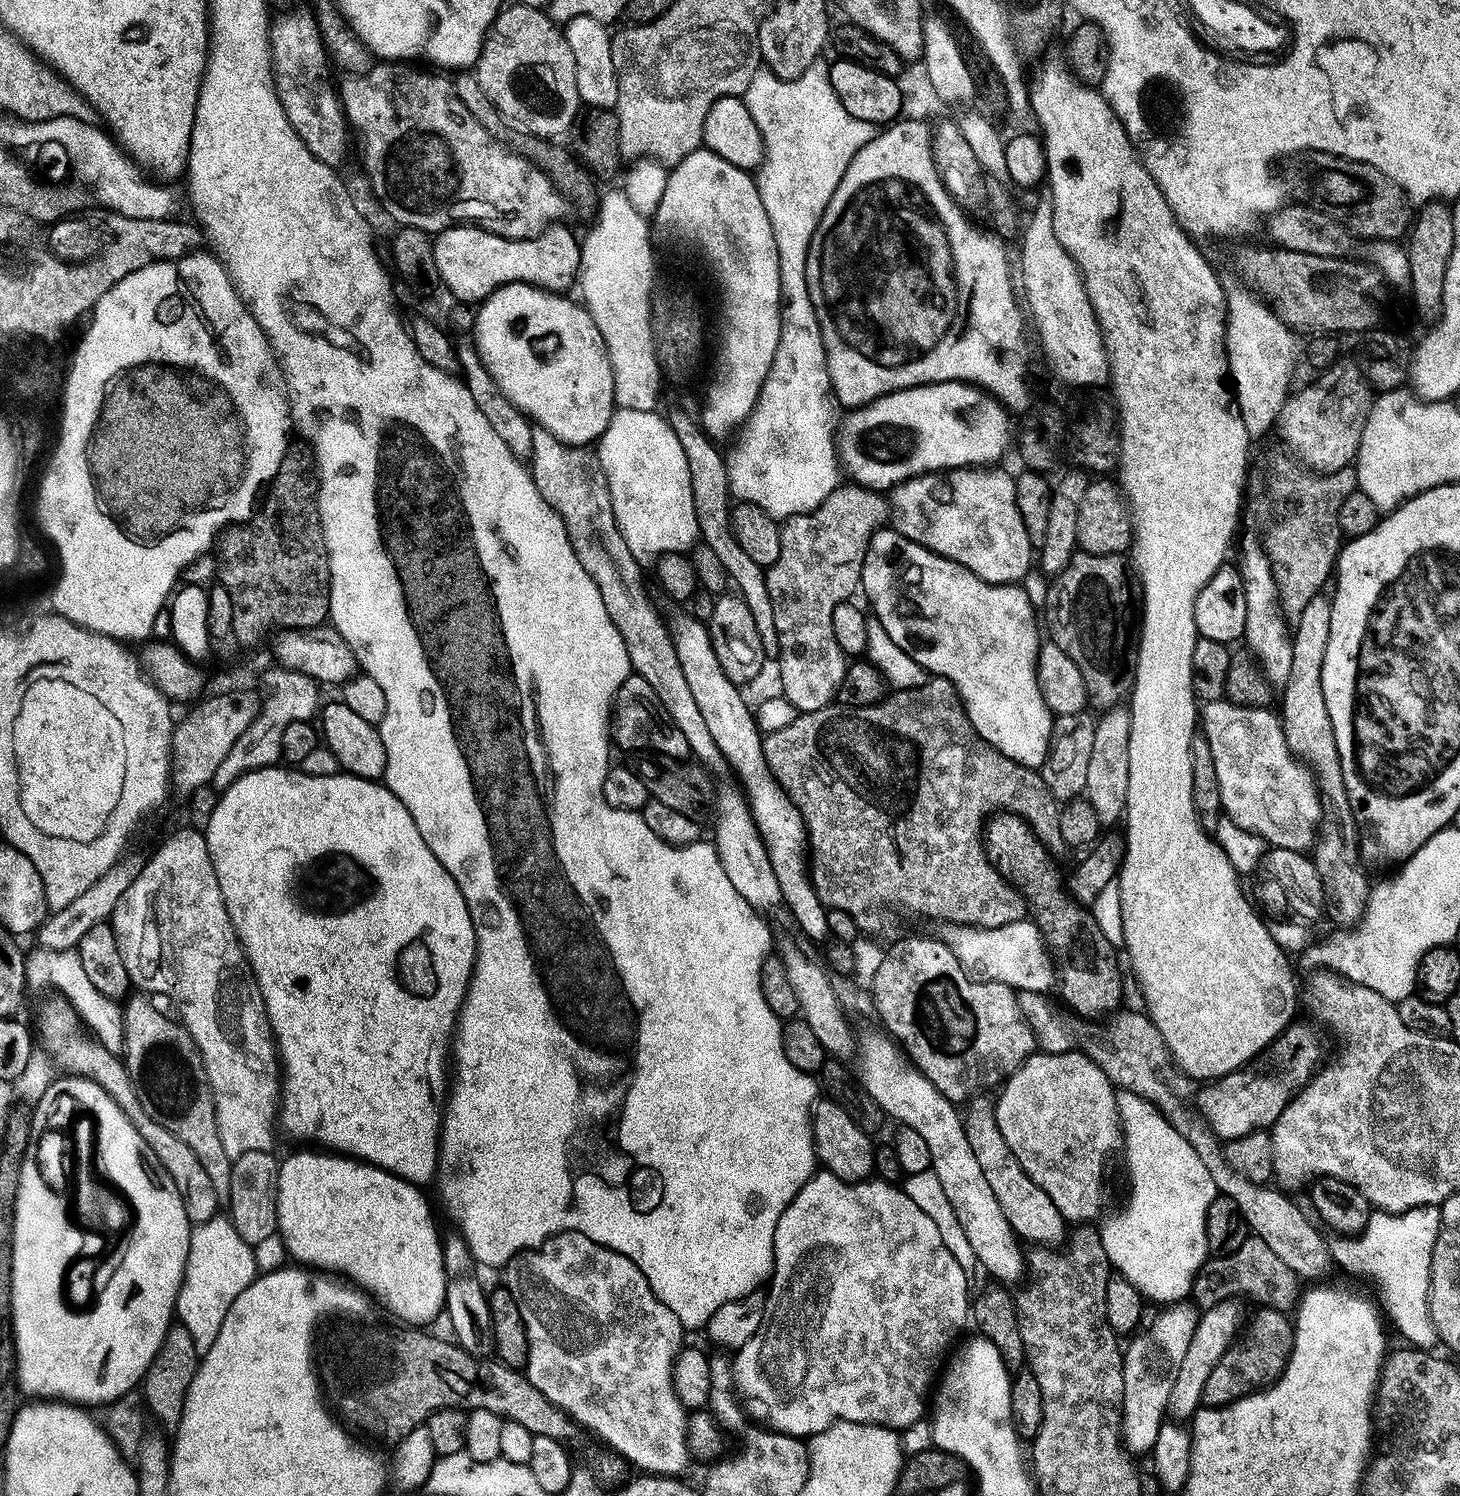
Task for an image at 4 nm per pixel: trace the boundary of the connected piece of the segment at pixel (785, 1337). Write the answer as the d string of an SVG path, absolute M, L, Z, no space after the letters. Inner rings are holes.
M817 1171L802 1186L802 1190L798 1190L786 1210L782 1210L782 1218L778 1218L778 1226L774 1230L774 1258L770 1277L772 1300L770 1296L767 1322L758 1326L754 1338L750 1338L746 1346L738 1349L735 1353L736 1360L734 1356L731 1377L749 1421L787 1436L811 1438L838 1420L855 1424L879 1424L882 1428L903 1430L925 1419L924 1399L927 1398L928 1391L930 1396L937 1383L938 1373L953 1347L952 1339L959 1334L960 1327L970 1320L967 1276L966 1269L956 1261L954 1254L950 1254L938 1226L934 1226L934 1218L922 1214L922 1210L918 1210L918 1206L914 1206L911 1198L904 1193L903 1187L879 1178L849 1182L838 1178L833 1172ZM804 1255L808 1255L808 1268L796 1268L803 1262Z

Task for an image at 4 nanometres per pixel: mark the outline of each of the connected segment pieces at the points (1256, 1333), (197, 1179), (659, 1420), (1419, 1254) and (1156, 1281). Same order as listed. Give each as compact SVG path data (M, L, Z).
M1260 1306L1255 1309L1248 1329L1241 1331L1222 1354L1218 1366L1206 1373L1206 1386L1202 1386L1201 1405L1206 1408L1224 1408L1236 1400L1259 1392L1274 1384L1282 1375L1292 1353L1294 1324L1285 1313L1276 1308Z
M55 999L46 1001L40 1008L41 1022L40 1032L38 1028L38 1040L43 1050L48 1053L51 1061L61 1073L64 1071L69 1072L72 1076L85 1076L88 1082L106 1090L106 1094L110 1094L110 1098L114 1098L114 1102L118 1102L118 1106L132 1119L132 1124L138 1130L138 1134L142 1134L142 1138L148 1143L150 1150L154 1150L155 1163L174 1182L174 1186L182 1198L182 1206L186 1210L189 1225L195 1226L202 1222L210 1222L210 1218L214 1218L218 1214L221 1204L214 1194L213 1184L210 1183L205 1167L198 1162L197 1155L190 1150L189 1146L186 1146L186 1143L176 1138L170 1130L166 1130L158 1122L152 1121L143 1112L123 1059L104 1048L95 1038L89 1038L87 1035L84 1037L80 1033L80 1030L82 1031L81 1019L75 1010L67 1000Z
M586 1237L584 1239L584 1248L578 1248L576 1258L570 1256L566 1258L564 1264L560 1266L554 1264L538 1264L538 1256L534 1254L534 1248L517 1252L516 1255L509 1258L507 1264L503 1265L504 1272L503 1287L510 1290L514 1302L518 1302L518 1310L522 1314L522 1322L526 1326L526 1338L528 1339L528 1363L526 1365L526 1375L539 1392L546 1394L554 1406L558 1406L562 1411L568 1413L581 1429L589 1428L598 1439L601 1445L607 1446L618 1456L623 1456L629 1465L637 1464L639 1471L644 1474L655 1474L657 1476L670 1476L673 1478L681 1475L687 1464L690 1464L690 1453L688 1450L688 1416L678 1402L678 1394L674 1394L672 1385L672 1367L676 1361L676 1355L679 1354L682 1345L685 1343L685 1328L678 1322L678 1314L670 1310L670 1306L663 1304L646 1282L646 1278L638 1270L630 1258L602 1246L598 1242Z
M1437 1205L1414 1207L1402 1213L1373 1211L1359 1236L1333 1235L1328 1241L1331 1261L1342 1266L1350 1274L1370 1276L1377 1284L1383 1298L1383 1311L1390 1316L1397 1330L1407 1339L1409 1345L1421 1351L1431 1351L1437 1347L1439 1336L1429 1314L1429 1272L1433 1256L1434 1242L1437 1241L1441 1224L1440 1208Z
M1123 1091L1117 1095L1116 1105L1122 1125L1122 1157L1128 1167L1128 1205L1099 1229L1100 1241L1108 1255L1109 1265L1127 1278L1141 1296L1149 1301L1157 1300L1160 1306L1171 1306L1191 1293L1193 1280L1205 1267L1204 1259L1209 1259L1206 1210L1218 1193L1194 1148L1170 1126L1155 1106Z

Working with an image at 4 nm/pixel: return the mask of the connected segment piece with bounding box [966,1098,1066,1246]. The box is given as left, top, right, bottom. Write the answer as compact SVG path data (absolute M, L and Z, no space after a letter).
M973 1099L967 1109L968 1141L974 1150L974 1158L978 1158L978 1166L982 1166L982 1174L986 1174L986 1182L990 1182L990 1190L994 1190L994 1198L998 1198L998 1206L1002 1206L1006 1222L1021 1241L1029 1240L1029 1245L1058 1246L1056 1244L1060 1242L1062 1244L1066 1227L1064 1215L1057 1210L1054 1202L1050 1202L1050 1196L1025 1174L1014 1154L1010 1154L998 1130L993 1101L984 1099Z

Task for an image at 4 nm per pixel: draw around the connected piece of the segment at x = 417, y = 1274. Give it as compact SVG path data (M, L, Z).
M312 1150L316 1152L296 1152L293 1156L283 1157L280 1160L280 1177L278 1178L278 1229L279 1239L284 1239L284 1248L293 1256L295 1263L307 1266L312 1270L319 1270L324 1274L335 1274L341 1278L347 1278L357 1288L363 1290L369 1297L381 1300L394 1315L400 1320L405 1320L408 1326L431 1325L435 1317L444 1308L446 1298L446 1286L448 1275L444 1273L444 1259L442 1258L441 1233L436 1233L436 1224L432 1221L432 1212L424 1201L424 1196L415 1184L408 1184L400 1180L384 1168L378 1168L375 1164L355 1159L343 1154L333 1154L328 1150Z

